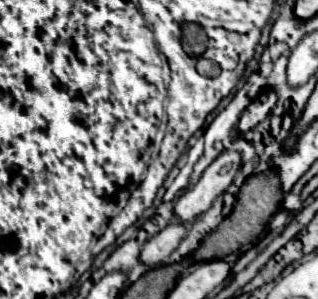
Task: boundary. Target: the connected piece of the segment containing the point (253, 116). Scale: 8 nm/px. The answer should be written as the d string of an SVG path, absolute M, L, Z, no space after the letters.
M270 93L266 101L254 99L254 101L246 107L246 111L242 113L242 117L240 117L240 121L238 121L238 133L246 133L246 131L254 129L260 121L264 121L264 119L268 117L270 109L274 107L274 103L276 103L276 95L274 95L274 93Z

